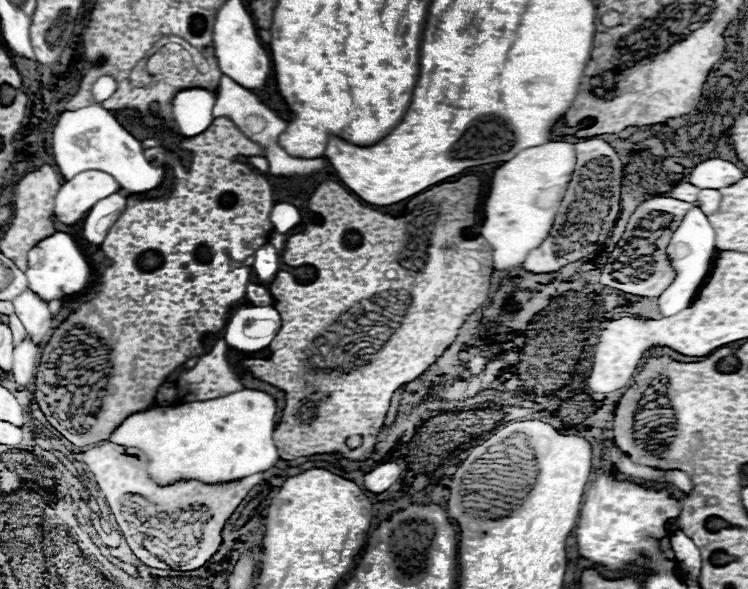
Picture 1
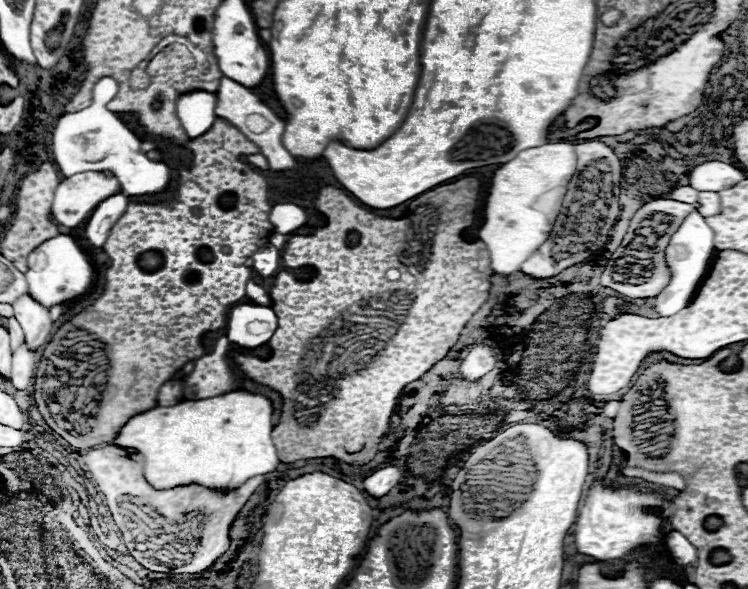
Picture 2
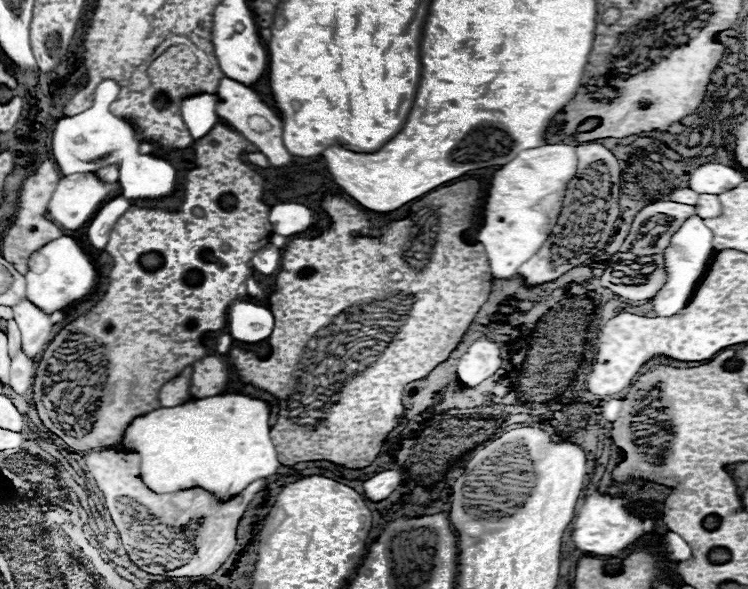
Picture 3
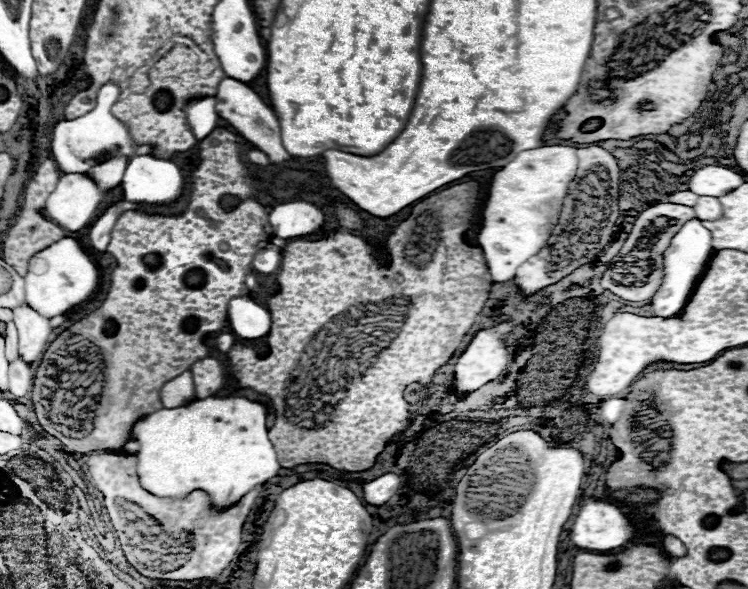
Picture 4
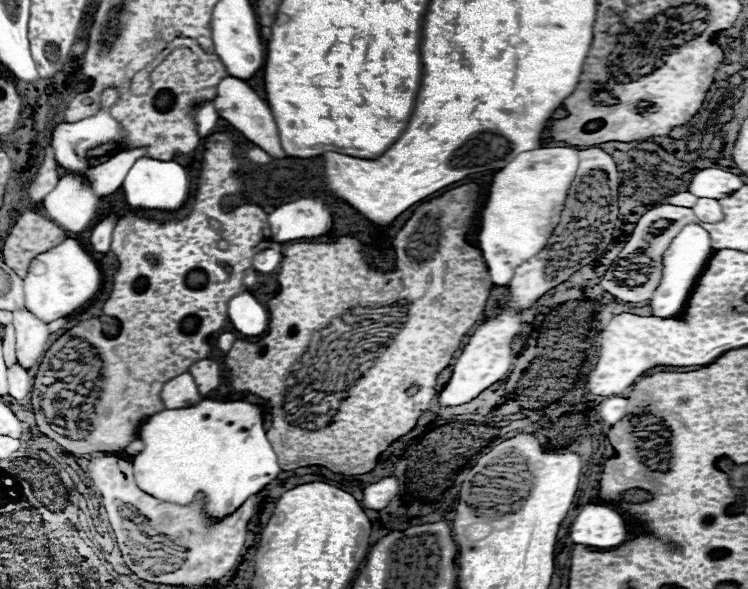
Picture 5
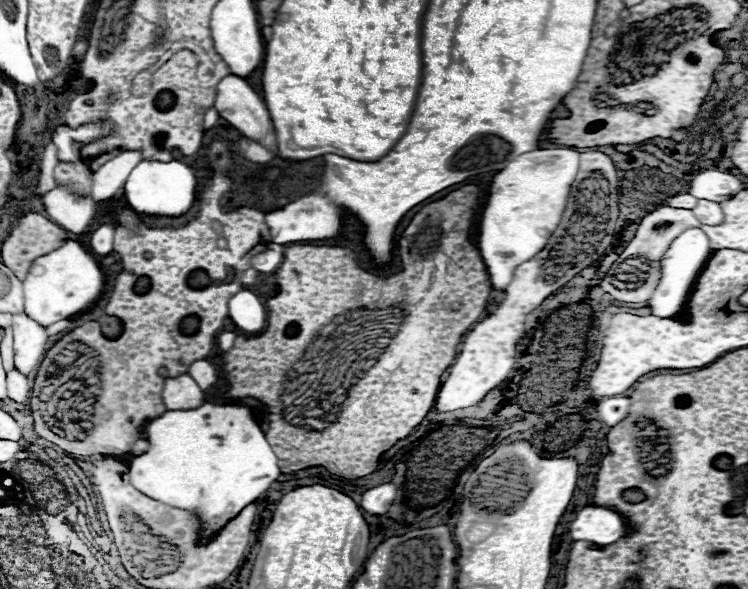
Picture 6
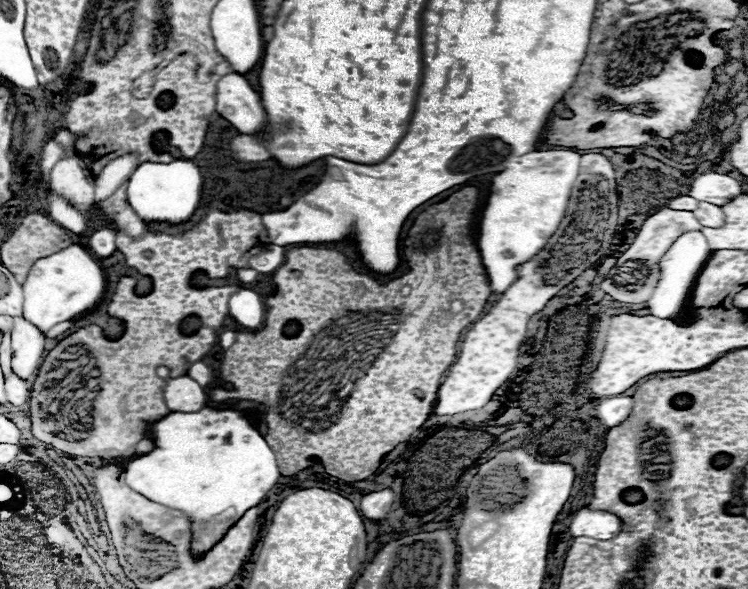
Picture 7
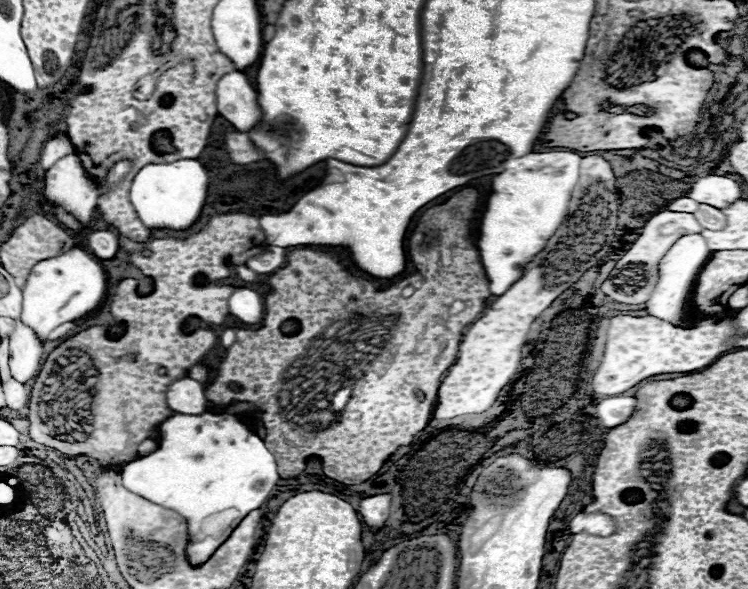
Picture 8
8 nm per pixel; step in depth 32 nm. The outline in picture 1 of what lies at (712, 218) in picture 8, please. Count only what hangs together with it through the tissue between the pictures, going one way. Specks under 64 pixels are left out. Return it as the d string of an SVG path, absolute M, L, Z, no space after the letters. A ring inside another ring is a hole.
M700 190L696 204L706 216L710 216L720 208L720 192L718 190Z

